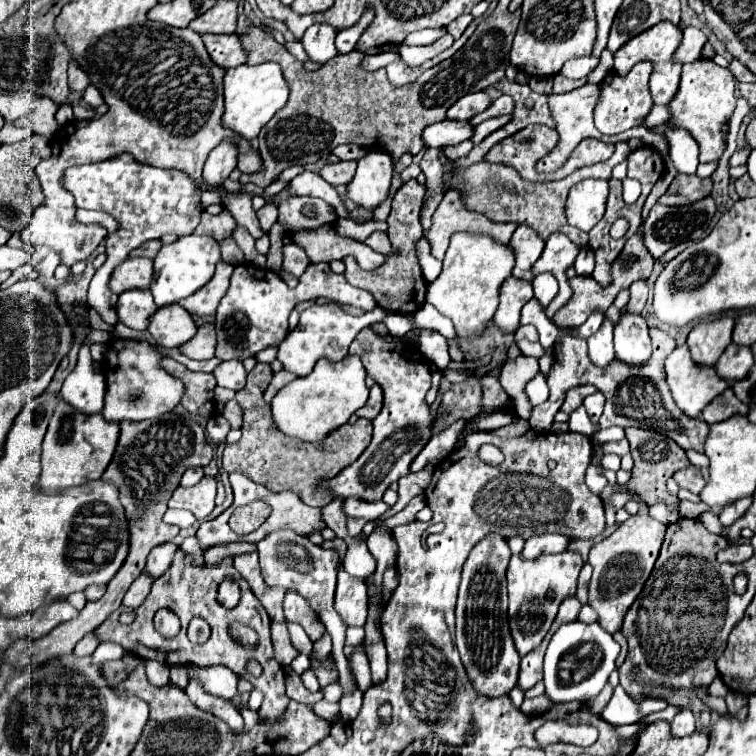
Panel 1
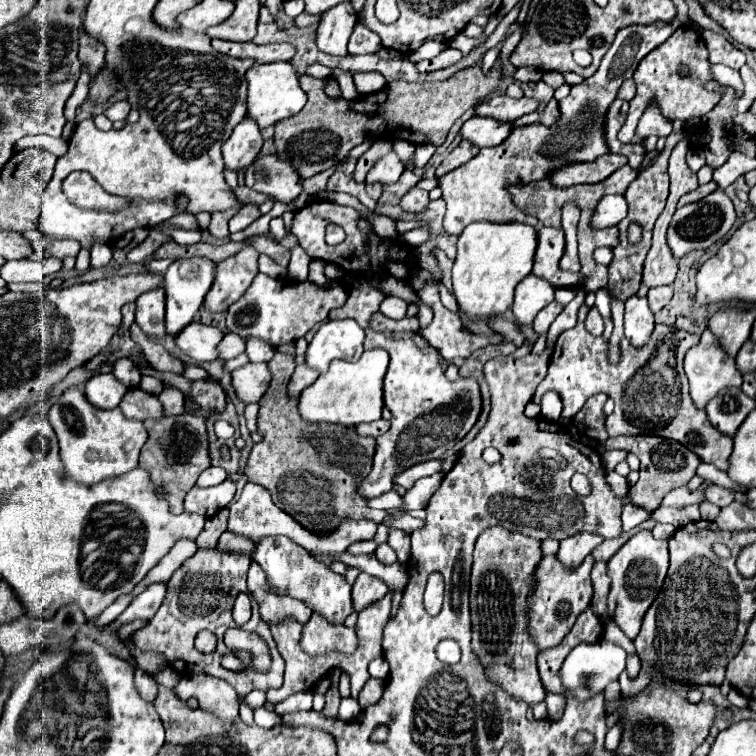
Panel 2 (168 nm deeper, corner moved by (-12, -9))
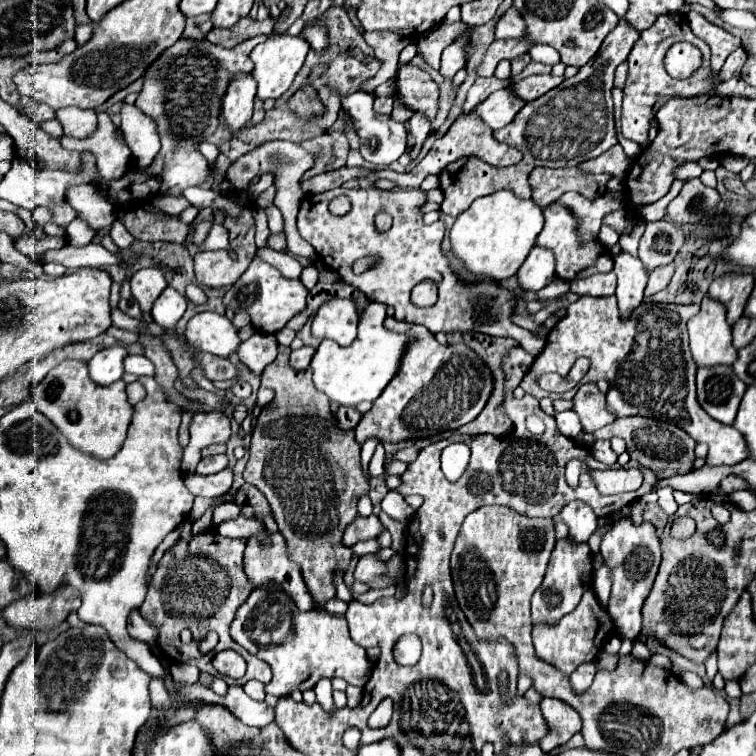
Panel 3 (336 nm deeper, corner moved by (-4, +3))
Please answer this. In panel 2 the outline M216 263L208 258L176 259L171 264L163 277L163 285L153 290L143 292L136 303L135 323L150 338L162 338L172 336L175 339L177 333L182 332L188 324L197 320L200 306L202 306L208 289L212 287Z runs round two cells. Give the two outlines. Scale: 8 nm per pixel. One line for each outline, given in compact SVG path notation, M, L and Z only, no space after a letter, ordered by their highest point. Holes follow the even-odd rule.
M208 258L176 259L171 264L163 277L165 288L165 329L168 336L175 339L177 333L182 332L188 324L197 320L200 306L202 306L208 289L212 287L216 263Z
M158 287L143 292L136 303L135 323L150 338L166 336L165 329L165 288Z

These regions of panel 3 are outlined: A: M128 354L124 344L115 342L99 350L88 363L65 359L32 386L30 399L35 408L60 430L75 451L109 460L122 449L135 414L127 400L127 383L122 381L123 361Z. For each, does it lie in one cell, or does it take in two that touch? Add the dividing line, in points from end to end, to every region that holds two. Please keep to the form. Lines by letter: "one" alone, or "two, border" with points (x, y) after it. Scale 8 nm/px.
A: two, border (87, 363), (87, 372), (94, 382), (107, 386), (118, 379), (121, 380)

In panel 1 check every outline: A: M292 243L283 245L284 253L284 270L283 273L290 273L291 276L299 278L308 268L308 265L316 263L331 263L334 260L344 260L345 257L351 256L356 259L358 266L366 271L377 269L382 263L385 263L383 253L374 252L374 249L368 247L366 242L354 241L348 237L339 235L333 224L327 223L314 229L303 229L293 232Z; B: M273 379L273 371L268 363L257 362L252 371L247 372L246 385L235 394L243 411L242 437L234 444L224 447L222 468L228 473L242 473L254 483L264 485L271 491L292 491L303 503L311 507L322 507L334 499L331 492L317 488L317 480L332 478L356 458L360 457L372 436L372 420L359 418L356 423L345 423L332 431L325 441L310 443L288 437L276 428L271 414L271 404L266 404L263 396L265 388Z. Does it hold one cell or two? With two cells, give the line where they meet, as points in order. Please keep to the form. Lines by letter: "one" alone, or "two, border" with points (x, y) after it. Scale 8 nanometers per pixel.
A: two, border (292, 242), (296, 243), (305, 252), (307, 259), (311, 263)
B: one

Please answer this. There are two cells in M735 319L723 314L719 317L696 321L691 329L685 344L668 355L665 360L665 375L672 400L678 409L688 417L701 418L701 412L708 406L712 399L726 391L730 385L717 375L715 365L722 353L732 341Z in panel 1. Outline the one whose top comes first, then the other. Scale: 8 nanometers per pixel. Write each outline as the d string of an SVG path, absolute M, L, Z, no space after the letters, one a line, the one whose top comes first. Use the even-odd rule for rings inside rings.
M723 314L719 317L696 321L686 346L696 366L713 367L732 341L735 319Z
M686 344L676 349L668 355L665 360L665 375L672 400L678 409L688 415L688 417L701 418L701 412L708 406L712 399L726 391L730 385L728 380L724 380L717 375L713 367L696 366L690 356L690 350Z

